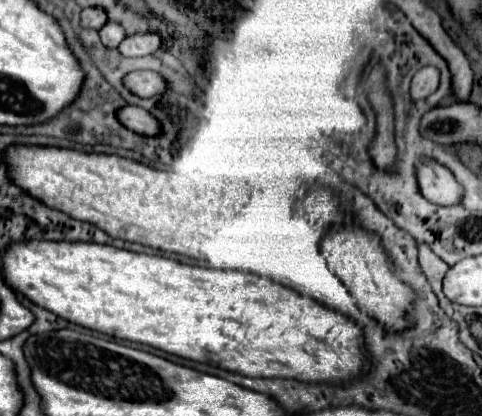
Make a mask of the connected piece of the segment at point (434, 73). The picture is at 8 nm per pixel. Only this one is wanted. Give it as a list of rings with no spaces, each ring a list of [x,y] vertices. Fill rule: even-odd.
[[[426,66],[426,68],[418,70],[416,76],[412,78],[412,86],[410,86],[412,100],[414,102],[426,100],[430,94],[434,94],[438,88],[438,78],[440,78],[440,72],[434,66]]]

